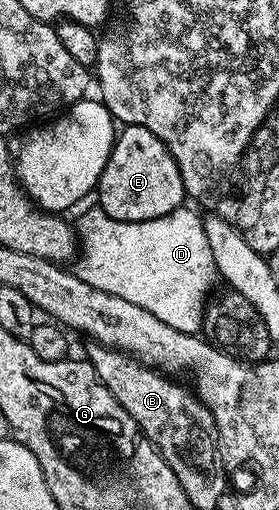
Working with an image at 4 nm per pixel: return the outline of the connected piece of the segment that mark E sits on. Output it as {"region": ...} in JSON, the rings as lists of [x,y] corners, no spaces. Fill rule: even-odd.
{"region":[[[122,125],[117,130],[114,146],[104,161],[104,171],[98,180],[97,204],[112,219],[143,221],[168,215],[168,211],[183,208],[187,200],[186,188],[176,167],[176,159],[168,147],[148,127]]]}

